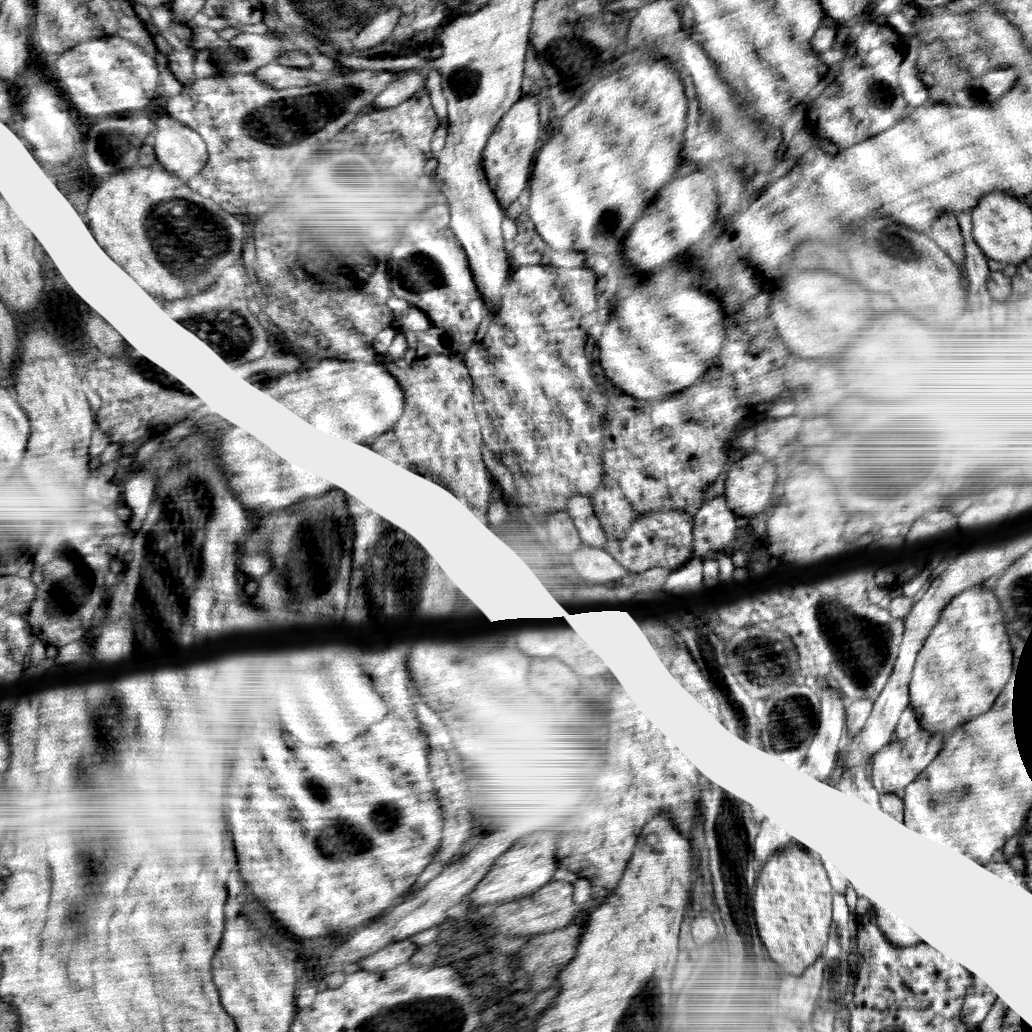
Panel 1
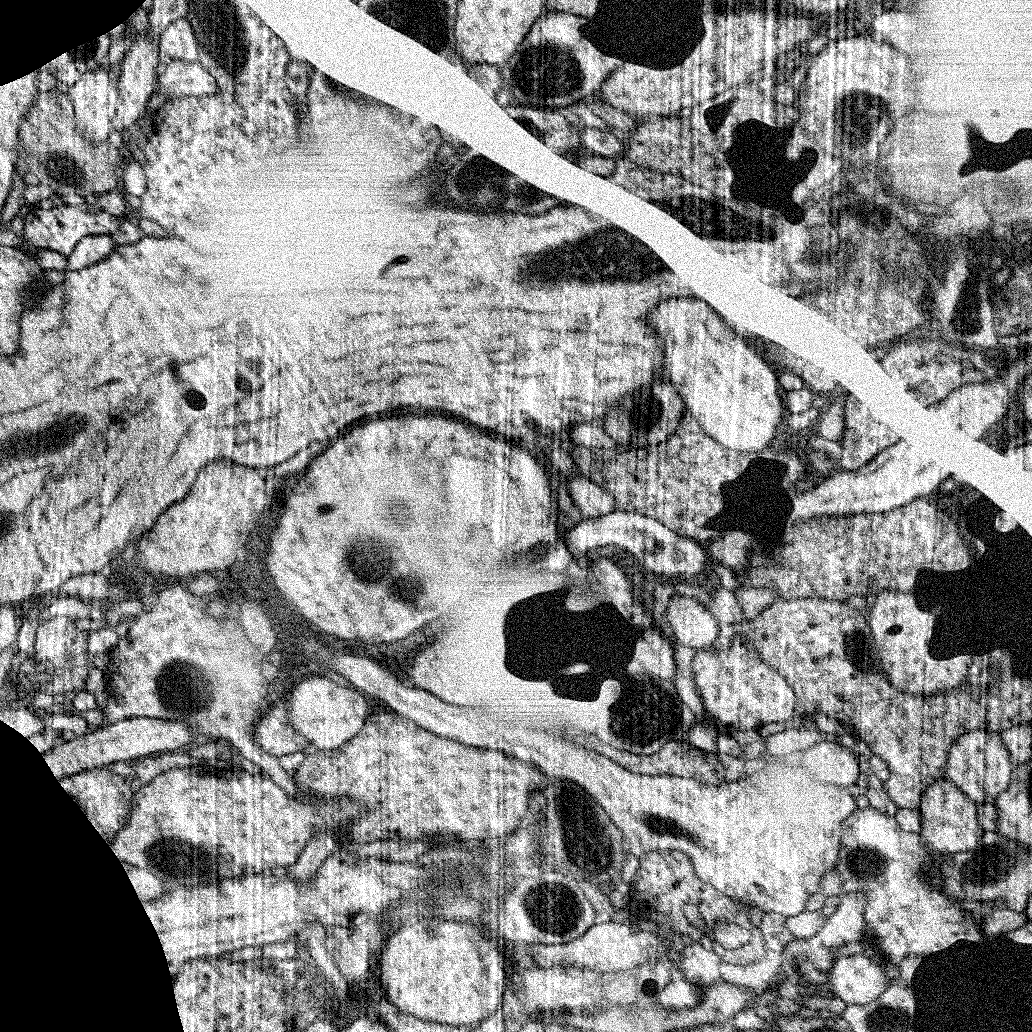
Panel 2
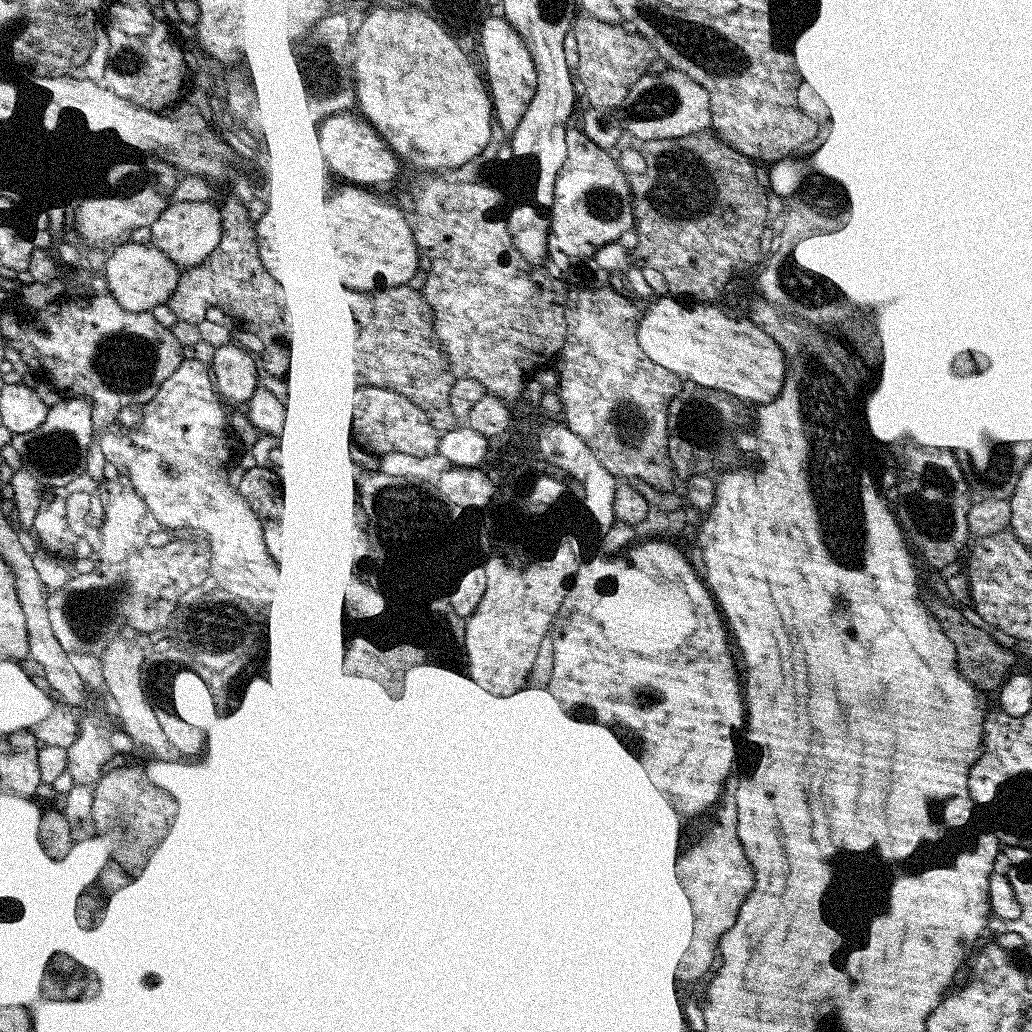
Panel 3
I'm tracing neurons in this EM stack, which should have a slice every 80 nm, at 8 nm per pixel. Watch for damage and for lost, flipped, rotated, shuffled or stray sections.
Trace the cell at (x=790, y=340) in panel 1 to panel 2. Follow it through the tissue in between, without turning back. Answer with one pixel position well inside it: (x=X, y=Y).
(x=980, y=764)

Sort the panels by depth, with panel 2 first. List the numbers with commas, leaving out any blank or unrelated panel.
2, 3, 1

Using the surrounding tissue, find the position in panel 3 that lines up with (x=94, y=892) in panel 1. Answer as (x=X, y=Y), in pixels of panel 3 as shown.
(x=883, y=833)

